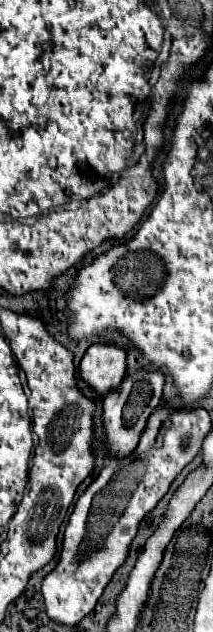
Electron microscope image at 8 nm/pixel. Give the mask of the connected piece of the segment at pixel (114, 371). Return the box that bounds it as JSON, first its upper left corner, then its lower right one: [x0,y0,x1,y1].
[80,345,126,397]

